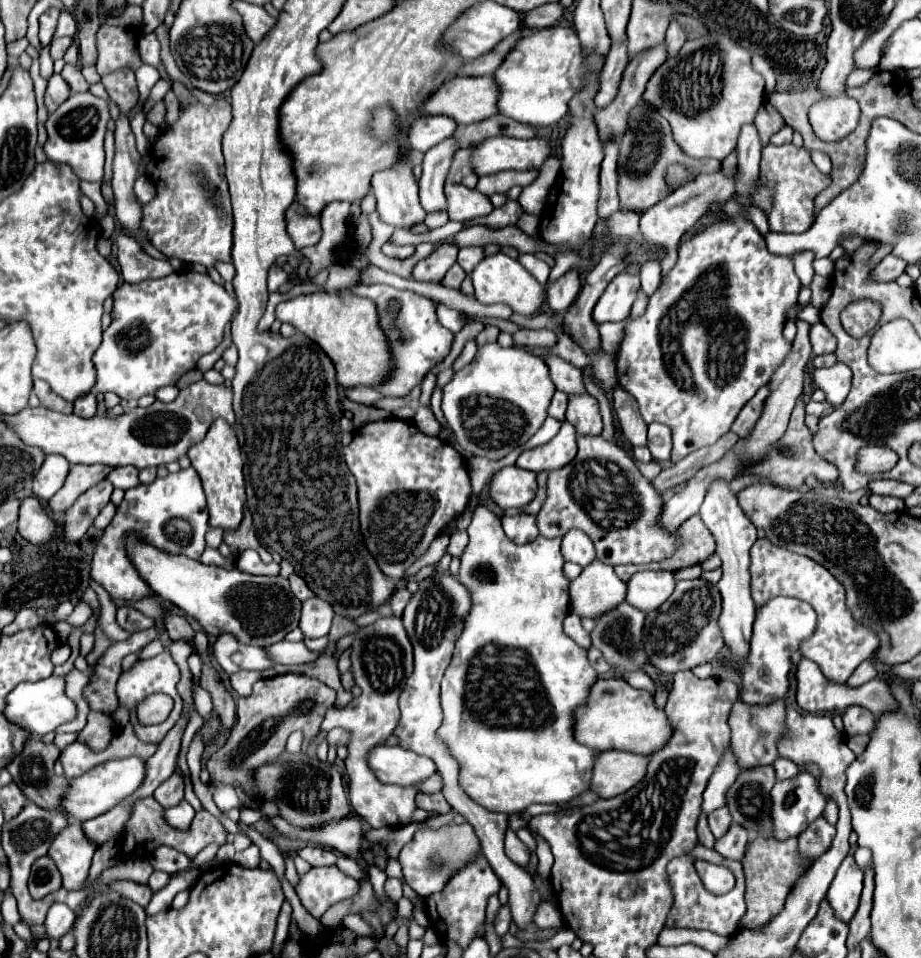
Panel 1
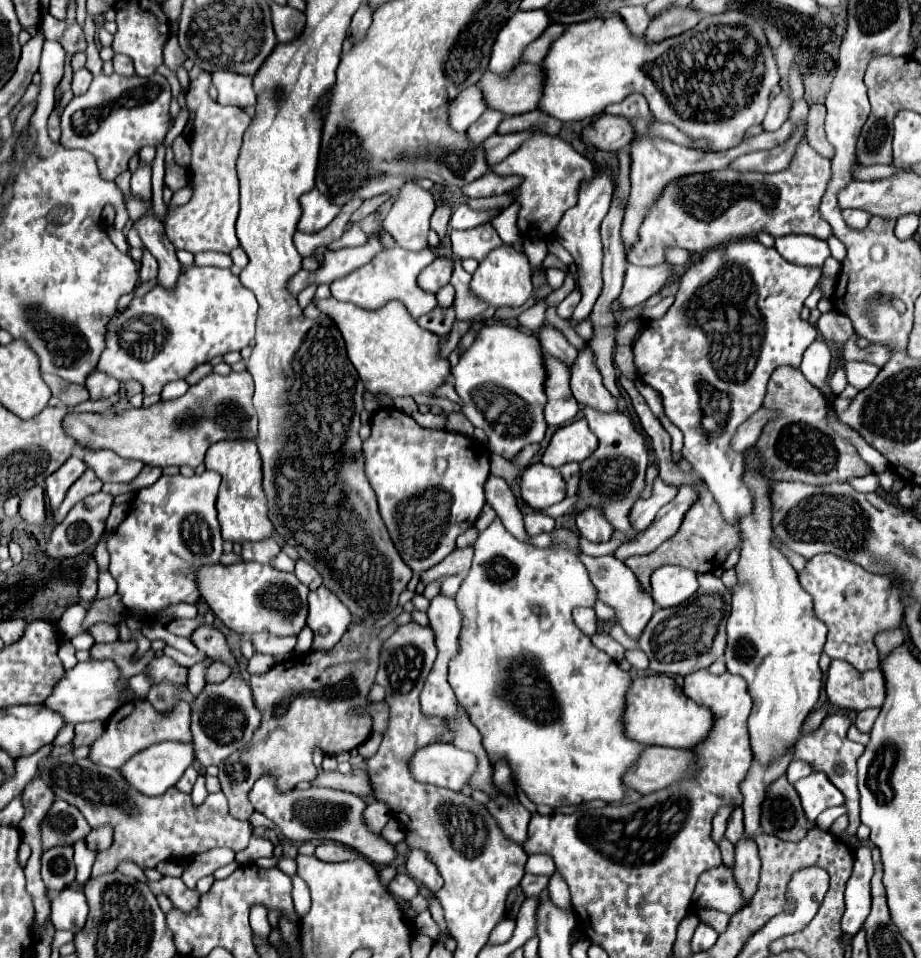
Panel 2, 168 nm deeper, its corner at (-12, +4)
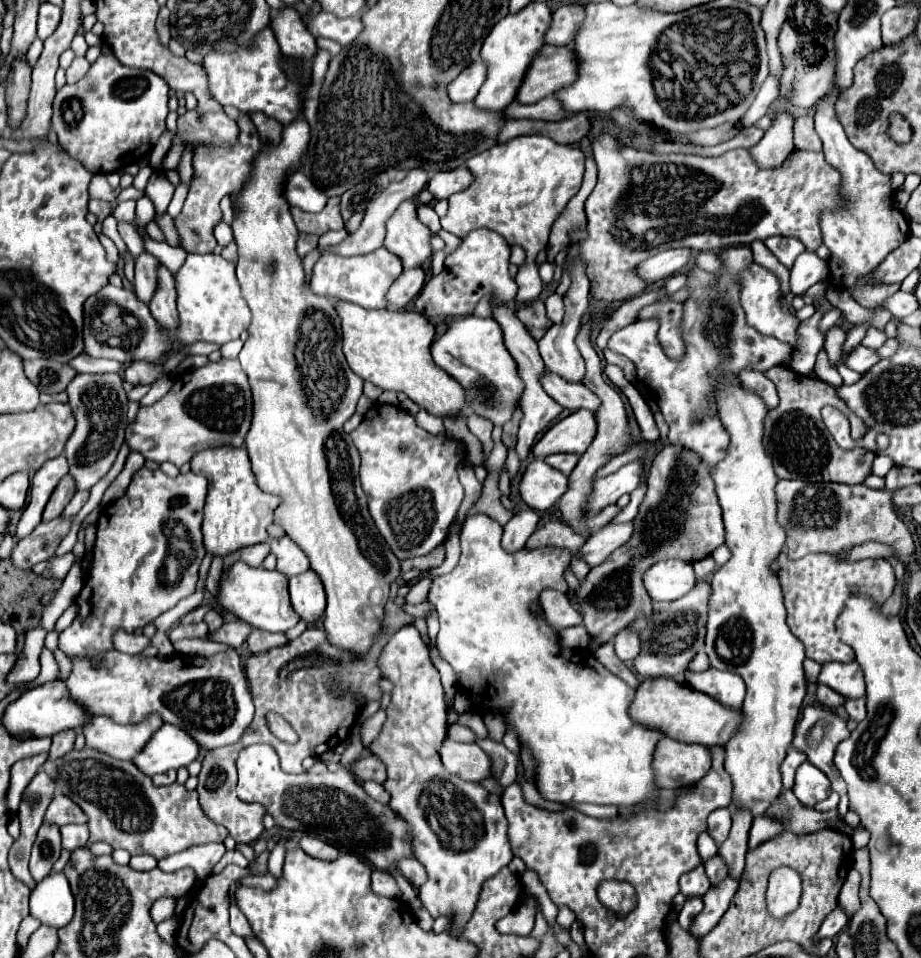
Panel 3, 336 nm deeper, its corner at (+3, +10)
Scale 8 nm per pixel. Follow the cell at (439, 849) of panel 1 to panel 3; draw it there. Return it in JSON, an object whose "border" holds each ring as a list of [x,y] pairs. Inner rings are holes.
{"border":[[[403,859],[403,861],[399,863],[399,869],[401,869],[401,873],[405,875],[405,879],[407,879],[415,889],[419,889],[419,887],[427,881],[427,873],[425,873],[423,865],[421,865],[417,859]]]}

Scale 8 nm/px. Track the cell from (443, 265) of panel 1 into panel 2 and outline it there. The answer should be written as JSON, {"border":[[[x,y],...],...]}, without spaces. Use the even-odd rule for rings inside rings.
{"border":[[[454,255],[450,257],[436,257],[420,275],[418,275],[418,285],[426,291],[436,293],[440,287],[444,287],[446,283],[450,283],[450,275],[452,275],[452,259],[456,259]]]}

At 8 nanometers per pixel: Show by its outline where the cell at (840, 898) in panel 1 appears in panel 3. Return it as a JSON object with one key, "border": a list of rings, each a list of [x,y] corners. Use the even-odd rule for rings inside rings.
{"border":[[[839,907],[833,909],[833,911],[827,915],[827,919],[823,921],[821,929],[819,929],[817,935],[814,937],[814,941],[818,942],[823,938],[835,939],[847,923],[849,923],[847,915],[845,915]]]}

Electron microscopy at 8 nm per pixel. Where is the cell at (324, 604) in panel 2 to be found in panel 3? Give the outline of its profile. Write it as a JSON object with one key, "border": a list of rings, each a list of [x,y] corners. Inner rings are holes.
{"border":[[[307,569],[301,575],[289,579],[289,593],[293,609],[307,623],[315,623],[325,613],[325,589],[319,575]]]}

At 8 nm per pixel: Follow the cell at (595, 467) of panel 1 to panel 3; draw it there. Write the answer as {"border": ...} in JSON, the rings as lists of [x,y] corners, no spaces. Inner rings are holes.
{"border":[[[545,371],[541,375],[541,385],[545,389],[545,393],[549,393],[551,399],[555,399],[561,407],[569,409],[569,411],[577,411],[577,409],[589,409],[589,411],[597,411],[599,407],[599,397],[589,391],[583,383],[575,383],[575,381],[565,381],[565,377]]]}

